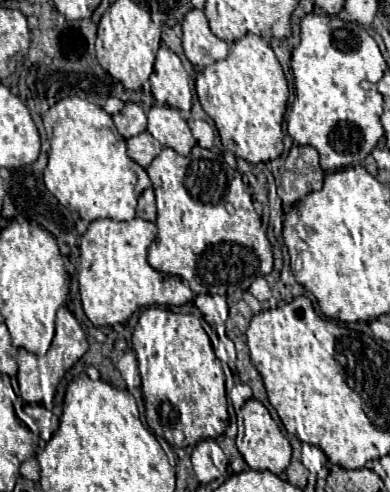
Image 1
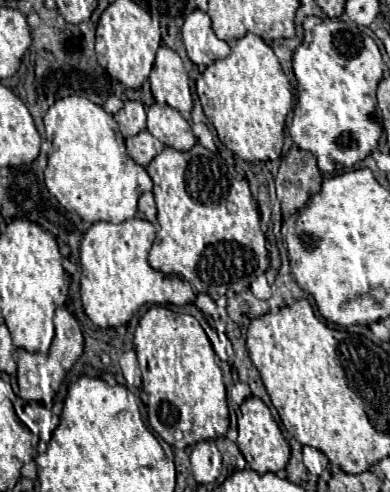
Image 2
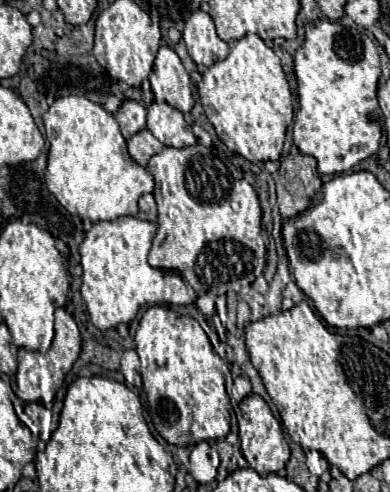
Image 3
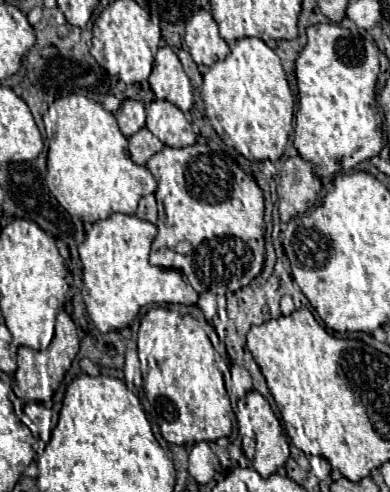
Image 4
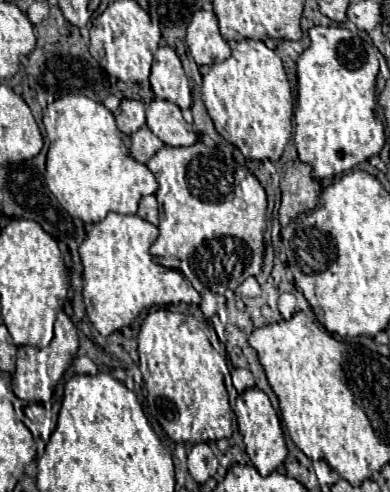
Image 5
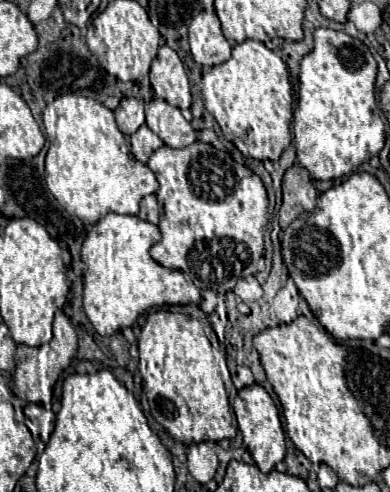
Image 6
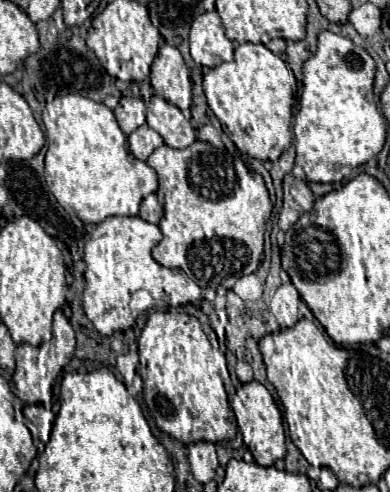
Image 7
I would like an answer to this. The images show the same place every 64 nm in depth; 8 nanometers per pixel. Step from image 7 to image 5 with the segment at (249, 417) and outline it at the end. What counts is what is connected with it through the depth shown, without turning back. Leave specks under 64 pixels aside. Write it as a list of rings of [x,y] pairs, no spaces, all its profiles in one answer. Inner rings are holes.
[[[250,388],[238,396],[234,412],[238,416],[238,428],[240,428],[240,434],[244,436],[244,446],[246,446],[246,454],[248,454],[250,462],[256,466],[256,470],[262,476],[272,474],[280,464],[284,464],[284,460],[288,456],[288,448],[284,442],[280,418],[276,416],[268,396],[258,388]]]

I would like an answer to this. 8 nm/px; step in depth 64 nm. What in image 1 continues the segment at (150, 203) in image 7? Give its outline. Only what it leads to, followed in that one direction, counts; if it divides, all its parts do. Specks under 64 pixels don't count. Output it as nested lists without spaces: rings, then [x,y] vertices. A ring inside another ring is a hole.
[[[148,188],[148,190],[144,190],[144,192],[140,194],[140,198],[138,198],[138,208],[136,208],[136,216],[144,218],[144,220],[150,220],[150,222],[156,220],[156,200],[154,200],[154,190],[152,190],[152,188]]]

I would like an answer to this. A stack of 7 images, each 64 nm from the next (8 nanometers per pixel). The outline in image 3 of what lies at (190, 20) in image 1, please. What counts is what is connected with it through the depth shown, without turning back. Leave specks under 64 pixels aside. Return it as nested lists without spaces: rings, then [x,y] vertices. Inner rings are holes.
[[[196,10],[184,26],[182,38],[186,42],[188,54],[196,64],[212,66],[218,60],[224,60],[228,56],[228,44],[218,38],[214,22],[208,12]]]

